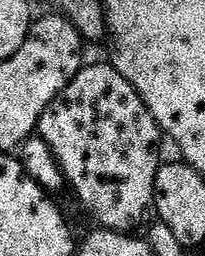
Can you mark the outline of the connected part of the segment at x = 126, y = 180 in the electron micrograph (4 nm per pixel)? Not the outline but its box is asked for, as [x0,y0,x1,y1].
[37,64,165,235]

